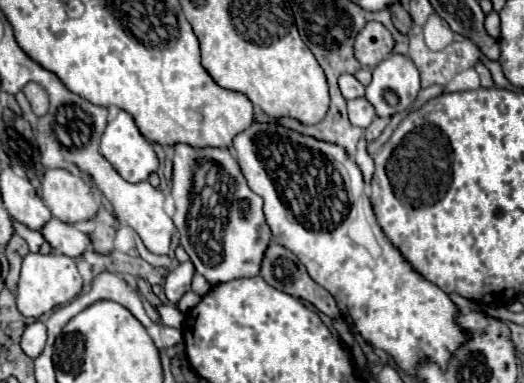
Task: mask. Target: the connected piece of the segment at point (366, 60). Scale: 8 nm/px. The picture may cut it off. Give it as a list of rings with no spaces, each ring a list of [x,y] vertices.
[[[369,22],[355,40],[355,56],[363,66],[373,68],[391,54],[393,38],[389,30],[379,22]]]

